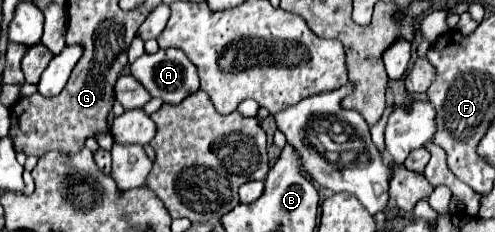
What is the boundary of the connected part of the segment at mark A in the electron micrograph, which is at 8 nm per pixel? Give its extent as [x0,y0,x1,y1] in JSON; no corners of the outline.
[130,50,200,104]

